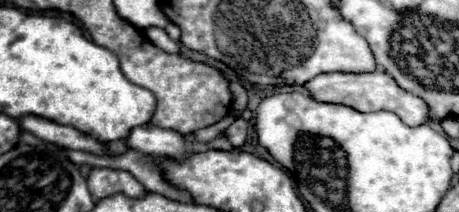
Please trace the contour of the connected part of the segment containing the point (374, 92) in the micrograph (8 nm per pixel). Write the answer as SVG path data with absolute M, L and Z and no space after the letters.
M384 70L376 72L362 72L362 74L352 74L352 72L330 72L330 74L320 74L308 80L304 84L308 94L318 100L318 102L332 102L332 104L344 104L350 106L358 112L376 112L376 110L390 110L400 116L400 120L408 126L418 126L424 124L430 116L430 110L426 102L406 90L402 90L392 76L388 76Z

